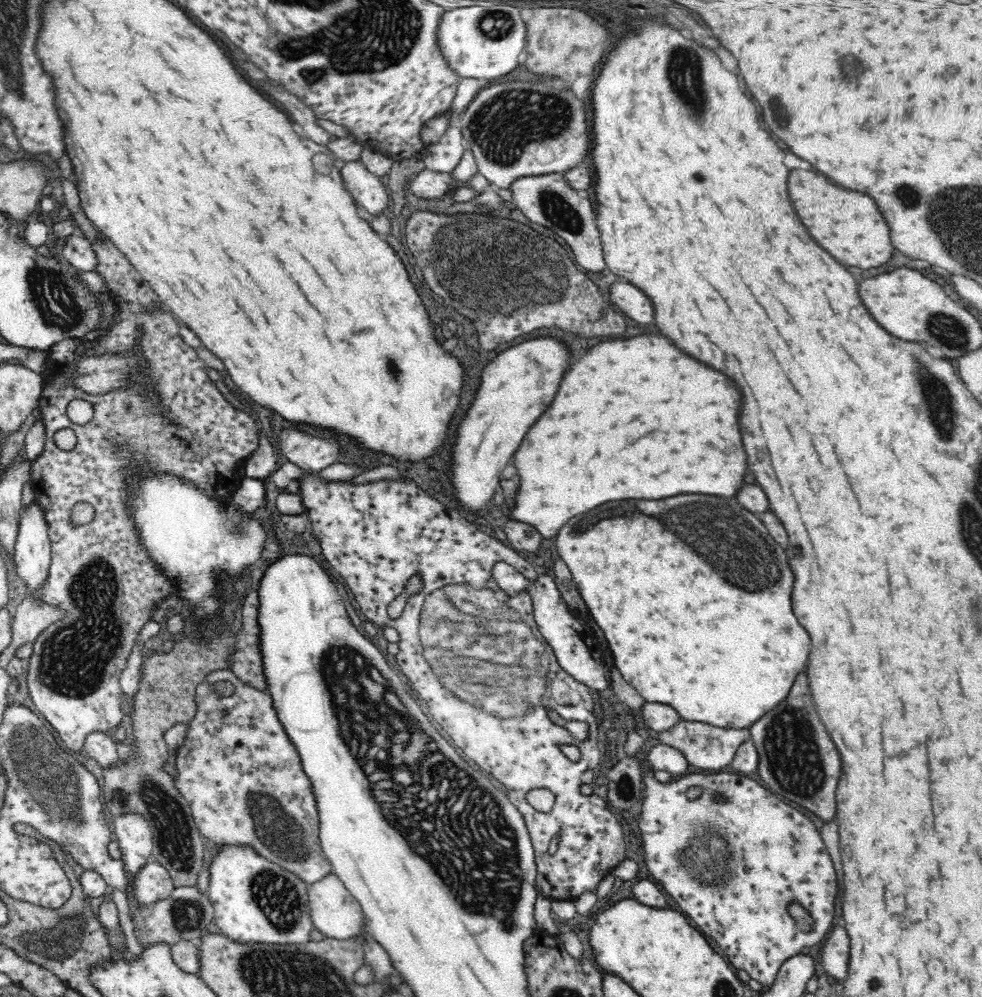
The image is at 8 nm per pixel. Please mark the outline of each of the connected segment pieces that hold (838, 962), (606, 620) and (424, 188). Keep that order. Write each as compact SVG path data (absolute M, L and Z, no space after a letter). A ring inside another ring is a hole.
M834 926L820 944L820 962L833 981L846 978L850 958L850 935L845 926Z
M684 494L684 496L666 498L666 500L614 500L614 502L596 506L594 510L582 514L582 516L570 518L560 528L560 532L556 534L556 552L558 552L560 560L570 568L574 584L578 586L578 592L580 592L582 600L586 602L586 608L588 608L590 616L602 628L602 632L604 632L604 636L606 636L606 640L608 640L608 644L610 644L610 648L614 652L616 668L620 670L622 678L645 701L668 704L668 706L674 708L674 711L683 720L702 722L720 728L749 729L766 712L770 712L774 706L778 706L788 696L796 676L806 668L808 654L810 654L810 638L804 632L804 628L796 622L796 618L794 618L794 614L790 610L790 590L792 590L794 580L792 580L790 568L786 564L784 548L766 532L762 522L752 512L738 506L736 500L730 502L728 498L714 496L714 504L712 504L712 496L706 496L706 494ZM718 572L724 574L724 576L732 574L732 576L728 576L728 580L738 584L738 586L726 582Z
M424 169L410 178L407 182L407 189L416 198L432 199L440 197L442 194L449 194L453 188L460 184L446 172L432 172Z

